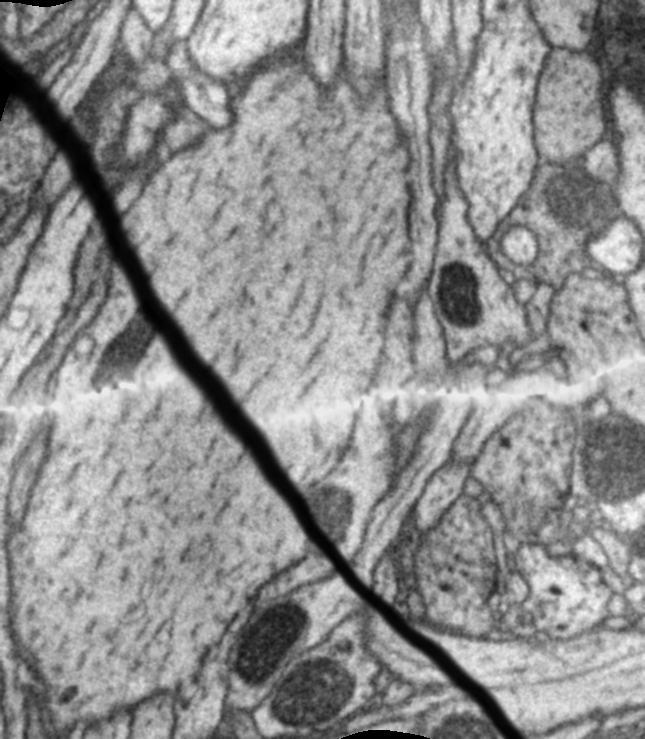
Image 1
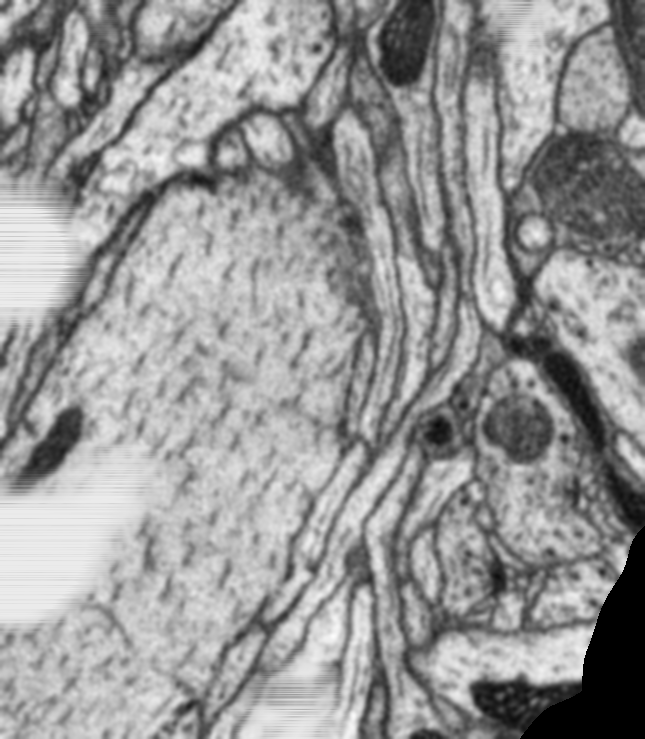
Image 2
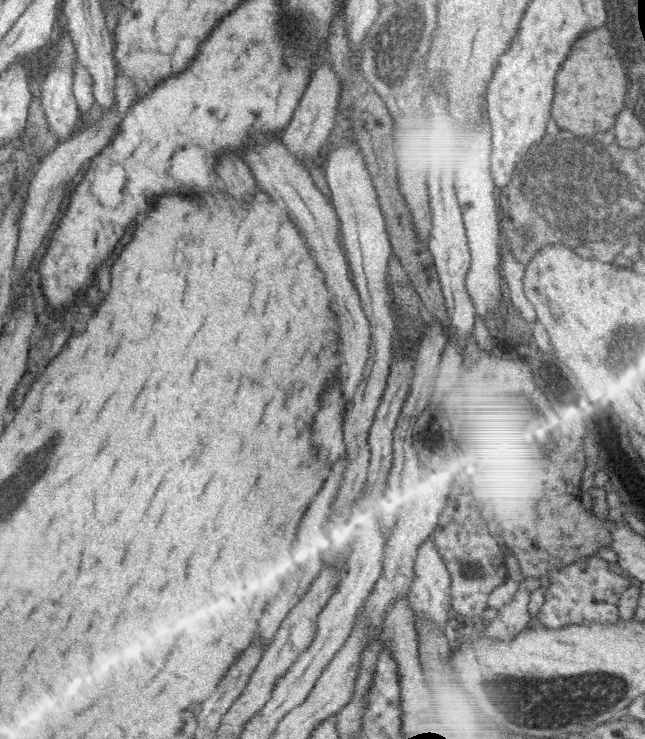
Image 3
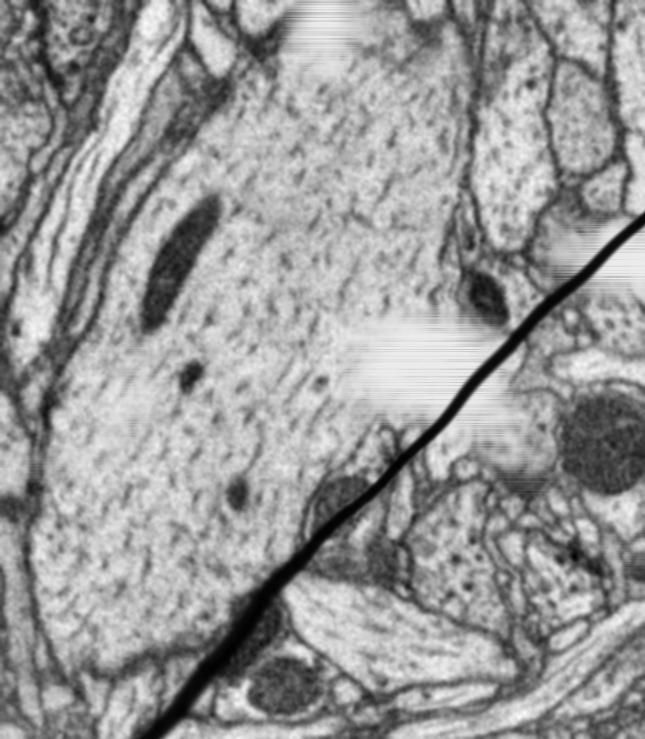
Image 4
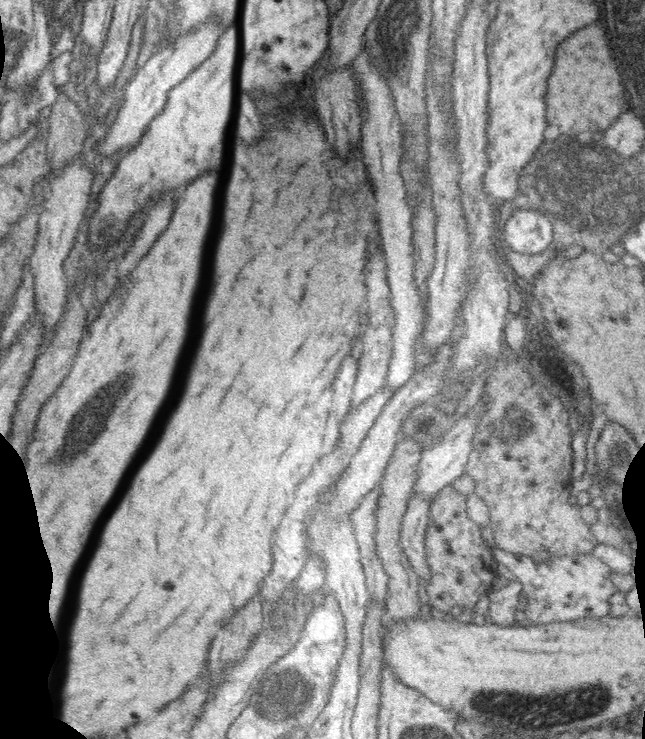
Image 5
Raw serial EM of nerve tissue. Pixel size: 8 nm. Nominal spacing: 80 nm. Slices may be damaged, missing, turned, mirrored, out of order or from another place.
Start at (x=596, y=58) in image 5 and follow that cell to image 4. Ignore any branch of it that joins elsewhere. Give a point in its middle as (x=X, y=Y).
(x=582, y=137)

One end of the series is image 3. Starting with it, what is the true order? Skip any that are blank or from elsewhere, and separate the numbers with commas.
3, 2, 5, 1, 4

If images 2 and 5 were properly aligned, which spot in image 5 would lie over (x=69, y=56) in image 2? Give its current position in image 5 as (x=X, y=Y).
(x=85, y=60)

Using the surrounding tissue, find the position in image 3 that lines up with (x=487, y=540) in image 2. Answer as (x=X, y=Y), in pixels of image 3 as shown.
(x=495, y=535)

